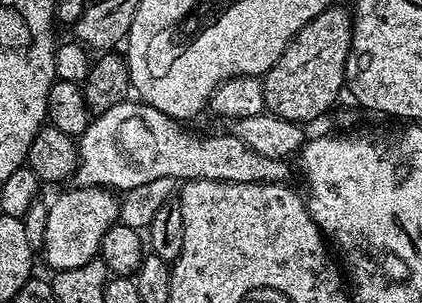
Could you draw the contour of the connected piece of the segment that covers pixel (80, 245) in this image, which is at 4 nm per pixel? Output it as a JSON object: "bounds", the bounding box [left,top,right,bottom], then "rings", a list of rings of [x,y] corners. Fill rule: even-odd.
{"bounds":[41,187,120,272],"rings":[[[71,187],[48,204],[47,224],[41,255],[54,272],[75,269],[98,256],[103,234],[114,225],[120,214],[116,196],[103,187]]]}

